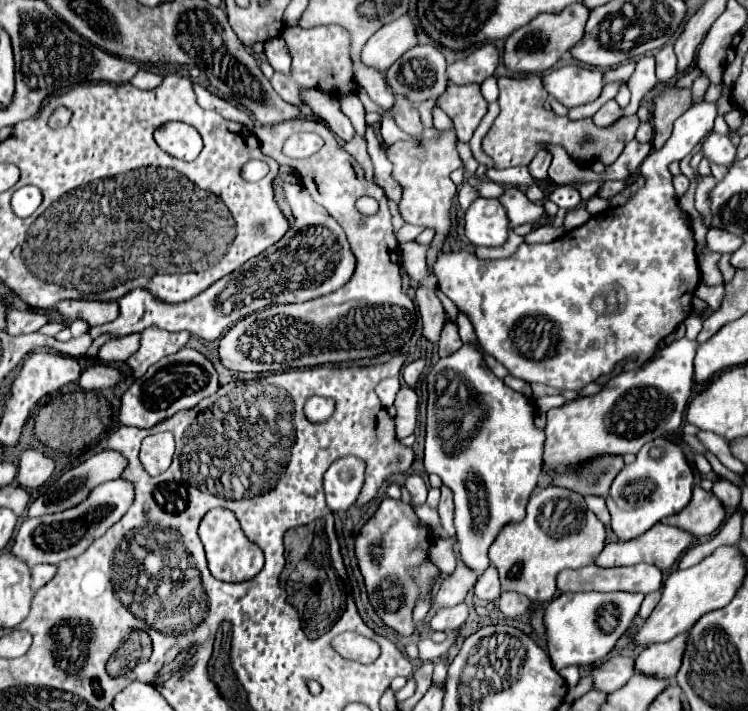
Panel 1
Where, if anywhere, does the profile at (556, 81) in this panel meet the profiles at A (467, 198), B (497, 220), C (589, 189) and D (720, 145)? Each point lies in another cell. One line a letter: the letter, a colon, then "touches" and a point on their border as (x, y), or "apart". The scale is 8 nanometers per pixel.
A: apart
B: apart
C: apart
D: apart

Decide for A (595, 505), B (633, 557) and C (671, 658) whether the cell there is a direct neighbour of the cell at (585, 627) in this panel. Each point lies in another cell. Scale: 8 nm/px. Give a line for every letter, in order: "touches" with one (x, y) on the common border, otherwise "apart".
A: apart
B: apart
C: apart

